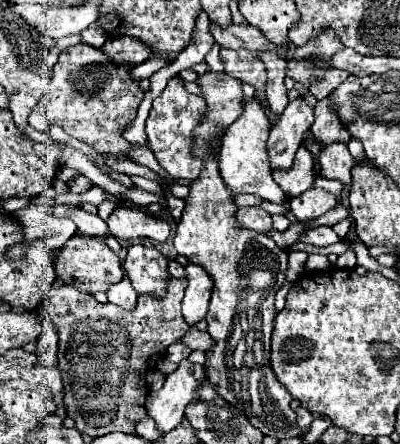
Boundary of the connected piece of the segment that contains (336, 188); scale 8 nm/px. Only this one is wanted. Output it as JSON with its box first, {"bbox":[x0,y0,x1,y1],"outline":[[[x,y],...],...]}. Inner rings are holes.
{"bbox":[313,177,343,207],"outline":[[[318,177],[315,179],[315,183],[313,184],[315,188],[323,188],[329,192],[332,192],[337,197],[337,204],[335,207],[341,204],[342,202],[342,190],[343,184],[337,180],[329,180],[324,177]]]}

